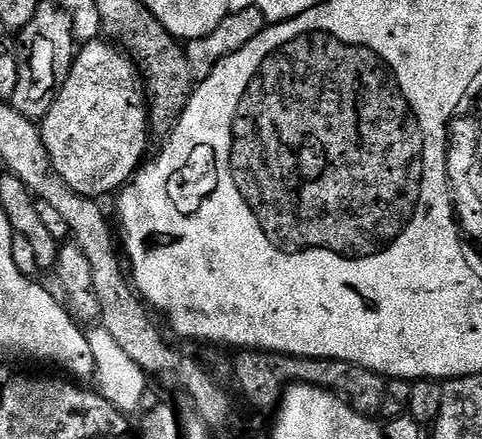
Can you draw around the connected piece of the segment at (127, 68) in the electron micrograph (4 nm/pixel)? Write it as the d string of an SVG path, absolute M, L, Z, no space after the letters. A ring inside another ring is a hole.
M101 40L90 41L77 50L64 87L56 95L48 115L40 122L44 147L48 147L52 167L60 179L64 179L72 191L95 199L121 190L133 178L147 156L146 144L152 138L146 90L138 66L117 44Z

